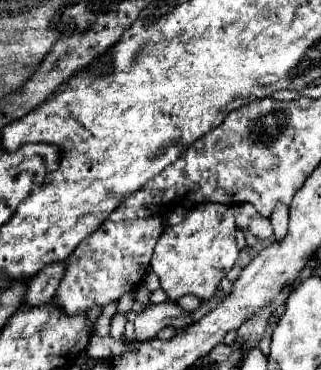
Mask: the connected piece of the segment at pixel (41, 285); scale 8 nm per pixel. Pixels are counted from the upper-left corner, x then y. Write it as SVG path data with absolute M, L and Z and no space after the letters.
M60 263L58 267L48 267L46 271L42 271L42 275L38 275L38 279L30 279L26 297L22 297L22 307L46 305L58 289L58 283L64 275L64 267L66 263Z

